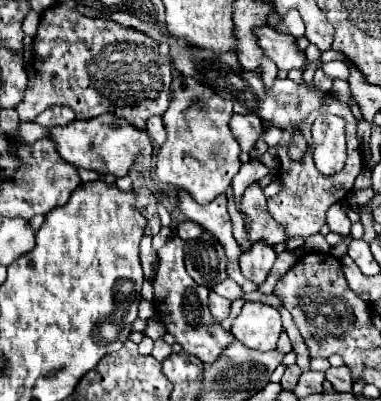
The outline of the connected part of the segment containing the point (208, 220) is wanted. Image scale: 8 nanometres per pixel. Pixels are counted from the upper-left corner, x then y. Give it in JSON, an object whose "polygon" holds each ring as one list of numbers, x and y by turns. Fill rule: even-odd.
{"polygon":[[180,190,180,210,196,224,200,224,204,230,218,236,220,244,224,246,226,258,228,258,228,276,240,284,244,292,254,292,258,286,250,280,246,280,238,268,240,258,240,244,232,236,232,222,226,212,226,194,216,196,210,204,202,206,198,204,186,190]]}

